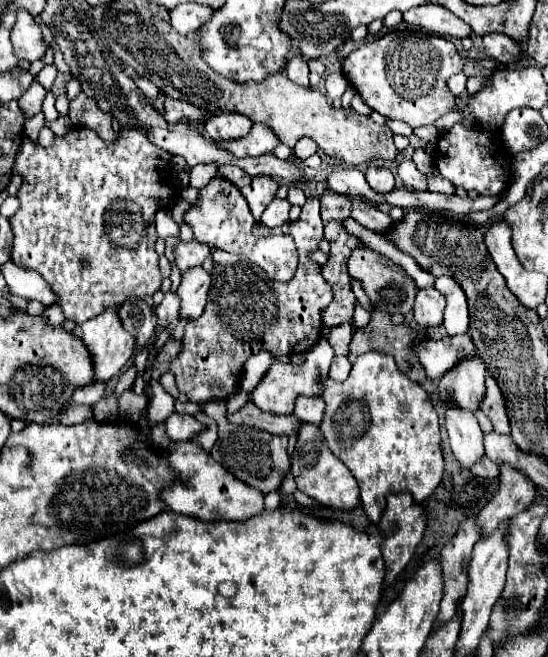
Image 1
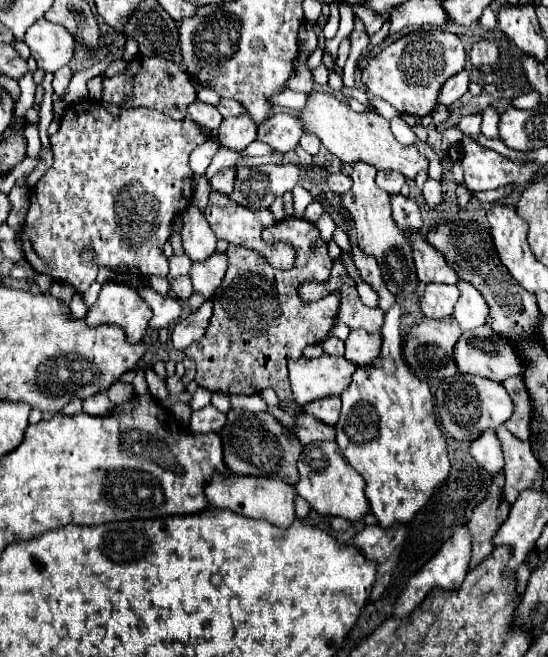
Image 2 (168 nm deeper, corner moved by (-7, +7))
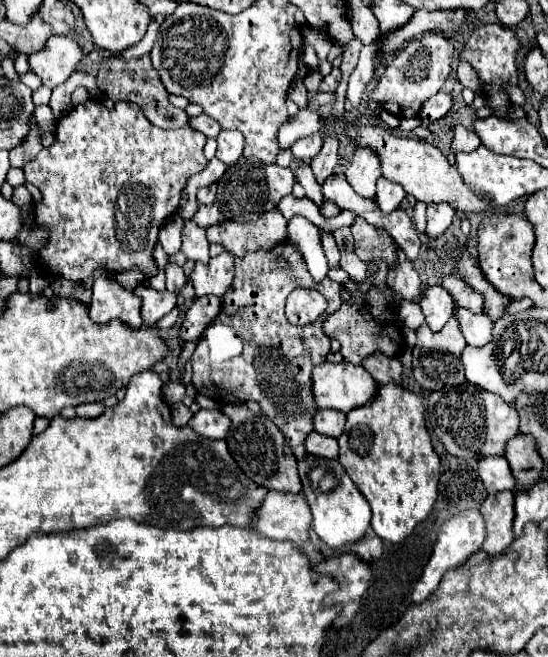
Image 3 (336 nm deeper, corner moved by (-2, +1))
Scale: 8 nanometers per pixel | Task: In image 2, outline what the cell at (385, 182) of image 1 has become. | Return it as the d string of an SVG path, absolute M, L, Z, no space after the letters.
M378 171L378 175L376 175L376 185L392 195L400 191L404 181L406 181L404 175L400 175L398 171Z

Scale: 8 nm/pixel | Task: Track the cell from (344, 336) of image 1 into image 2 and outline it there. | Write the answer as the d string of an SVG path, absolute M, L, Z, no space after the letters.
M350 331L346 339L346 359L356 365L368 365L380 355L382 335L366 331Z

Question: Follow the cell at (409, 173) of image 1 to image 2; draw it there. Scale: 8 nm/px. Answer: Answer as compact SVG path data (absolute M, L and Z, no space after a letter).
M426 179L424 187L422 187L422 195L428 203L428 207L438 207L438 203L442 201L442 185L436 179Z

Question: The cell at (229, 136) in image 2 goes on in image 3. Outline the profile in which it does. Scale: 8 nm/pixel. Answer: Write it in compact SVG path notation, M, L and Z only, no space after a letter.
M221 131L217 137L217 159L233 165L243 153L243 135L239 131Z

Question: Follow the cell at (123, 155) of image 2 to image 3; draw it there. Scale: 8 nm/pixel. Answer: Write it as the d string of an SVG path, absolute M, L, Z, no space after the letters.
M89 99L61 117L55 143L23 167L27 183L35 185L43 195L41 203L35 207L37 225L47 227L51 235L47 247L39 253L41 265L71 281L91 277L97 267L117 267L117 273L137 267L147 277L157 275L153 247L159 227L177 211L187 179L207 167L203 155L205 141L207 137L189 125L181 129L151 125L143 109L129 101L117 101L113 109L107 109L103 103Z

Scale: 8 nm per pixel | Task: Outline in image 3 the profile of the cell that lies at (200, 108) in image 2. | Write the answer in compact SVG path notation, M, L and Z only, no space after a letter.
M203 113L203 115L199 115L199 117L189 119L189 125L191 125L193 129L201 131L205 137L213 137L213 139L215 139L215 137L219 135L219 131L221 131L219 123L215 123L215 121L213 121L213 117L207 117L205 113Z

